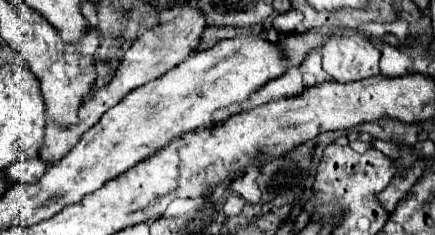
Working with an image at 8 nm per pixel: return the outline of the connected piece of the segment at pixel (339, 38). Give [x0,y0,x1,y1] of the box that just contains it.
[321,33,379,83]

